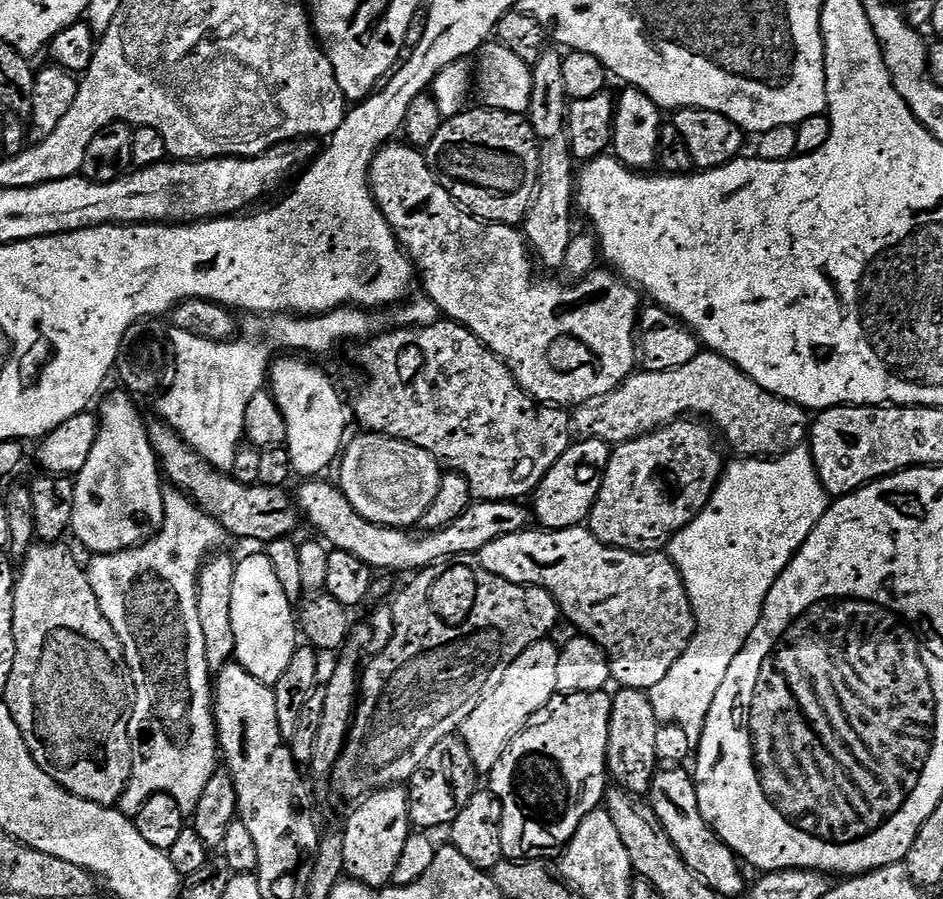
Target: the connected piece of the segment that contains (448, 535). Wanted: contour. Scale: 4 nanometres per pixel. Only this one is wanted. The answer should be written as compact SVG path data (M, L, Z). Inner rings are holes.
M312 478L301 486L297 492L294 492L294 499L303 515L321 532L323 539L337 552L345 552L346 554L354 554L354 558L362 558L362 562L366 562L374 570L382 571L384 574L392 574L388 572L408 572L407 574L415 574L431 564L439 564L441 562L451 561L453 558L468 558L473 554L478 554L490 542L494 542L498 538L502 538L506 534L514 534L515 532L525 531L530 524L530 512L523 508L523 503L513 502L510 500L486 500L483 502L473 503L462 515L460 519L455 520L452 524L447 524L445 528L437 528L429 531L429 536L411 536L413 533L408 530L399 528L386 528L383 524L375 524L366 518L362 518L362 514L358 514L358 510L354 510L354 506L350 506L350 502L345 498L343 492L335 483L323 484L323 479Z

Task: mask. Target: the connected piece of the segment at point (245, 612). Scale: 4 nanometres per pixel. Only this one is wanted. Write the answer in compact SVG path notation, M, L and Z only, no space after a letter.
M263 551L236 565L234 590L230 590L230 626L234 626L235 663L258 678L258 682L269 686L276 686L279 680L281 683L298 647L298 620L271 558Z

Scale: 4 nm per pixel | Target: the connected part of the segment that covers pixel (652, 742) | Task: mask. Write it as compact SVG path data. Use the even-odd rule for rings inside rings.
M625 687L619 691L613 695L609 755L618 758L625 789L633 795L644 796L653 789L654 778L660 768L658 740L662 722L649 693L643 689Z

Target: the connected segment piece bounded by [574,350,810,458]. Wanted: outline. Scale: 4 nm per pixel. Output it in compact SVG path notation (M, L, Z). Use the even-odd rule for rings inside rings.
M701 350L694 358L694 362L686 362L686 366L678 366L678 370L637 371L615 388L610 395L579 405L574 412L574 428L581 437L604 440L610 446L615 446L636 440L639 436L647 435L648 432L666 428L673 420L691 416L703 418L715 425L723 443L725 440L737 452L735 455L740 458L785 456L786 453L801 447L810 436L810 416L805 409L798 404L783 400L781 396L762 390L762 386L758 386L758 382L751 380L738 366L734 366L717 352L707 350Z

